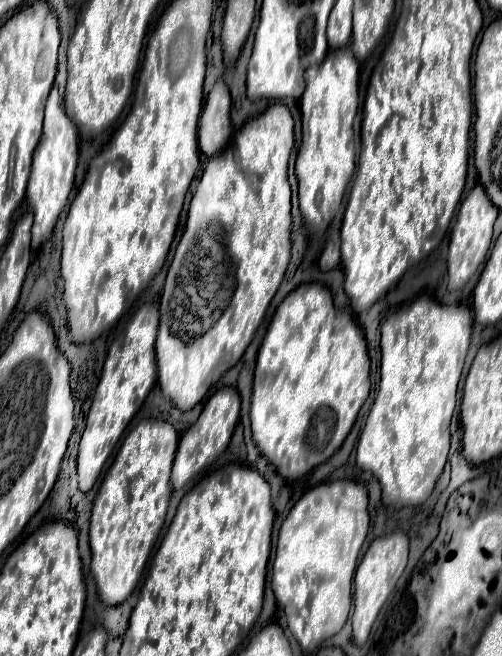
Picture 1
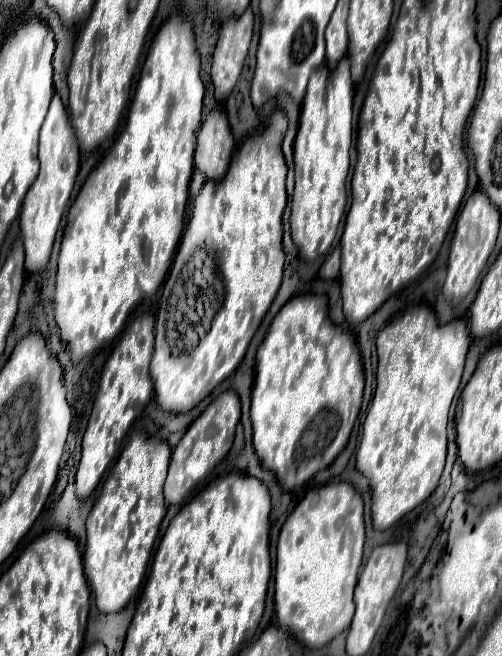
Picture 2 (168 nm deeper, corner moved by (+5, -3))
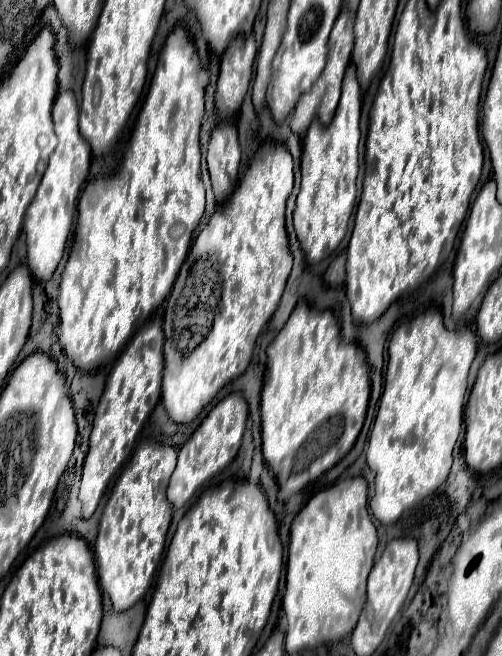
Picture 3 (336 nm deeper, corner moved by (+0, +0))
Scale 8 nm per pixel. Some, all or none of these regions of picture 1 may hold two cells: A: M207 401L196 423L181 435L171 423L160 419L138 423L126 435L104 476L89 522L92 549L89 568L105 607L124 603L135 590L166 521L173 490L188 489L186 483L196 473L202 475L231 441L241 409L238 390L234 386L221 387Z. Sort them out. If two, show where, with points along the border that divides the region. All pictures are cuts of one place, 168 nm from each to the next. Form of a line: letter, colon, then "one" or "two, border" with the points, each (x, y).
A: two, border (180, 435), (170, 469), (170, 485), (173, 489)

